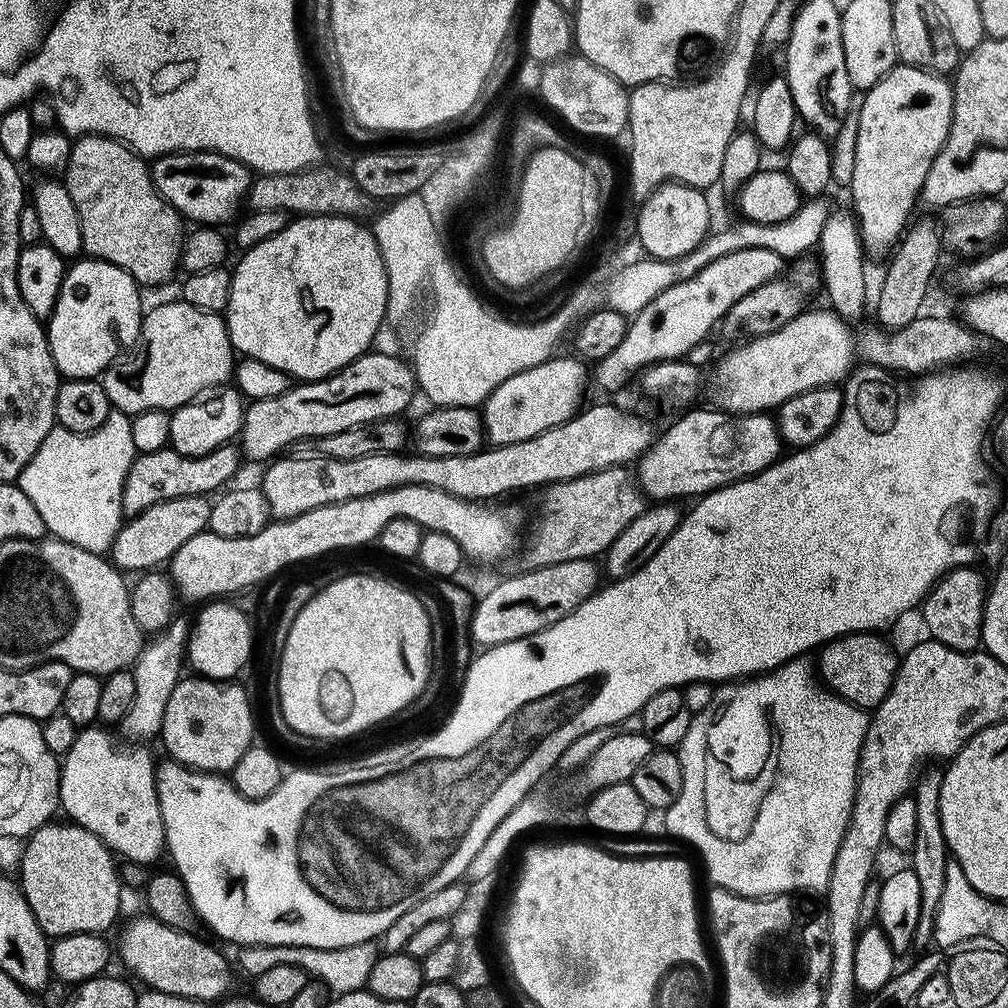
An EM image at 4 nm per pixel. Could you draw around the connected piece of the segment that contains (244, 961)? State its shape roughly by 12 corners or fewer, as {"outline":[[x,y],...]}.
{"outline":[[243,947],[238,962],[255,978],[294,965],[335,995],[361,991],[378,952],[340,948]]}

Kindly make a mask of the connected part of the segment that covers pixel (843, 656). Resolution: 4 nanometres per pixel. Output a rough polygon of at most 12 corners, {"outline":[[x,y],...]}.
{"outline":[[871,632],[823,645],[823,687],[857,708],[876,709],[898,667]]}

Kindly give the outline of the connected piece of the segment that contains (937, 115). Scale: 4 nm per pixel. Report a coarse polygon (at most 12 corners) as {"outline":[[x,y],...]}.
{"outline":[[897,63],[863,96],[848,193],[886,256],[952,124],[941,73]]}

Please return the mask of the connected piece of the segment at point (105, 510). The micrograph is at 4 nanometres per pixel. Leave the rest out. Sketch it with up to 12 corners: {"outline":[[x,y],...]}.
{"outline":[[129,413],[46,434],[18,486],[55,539],[107,553],[138,453]]}

